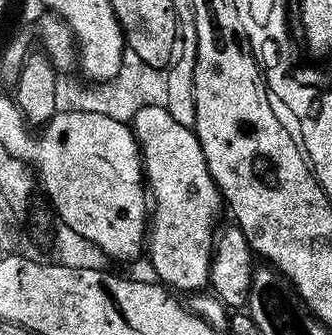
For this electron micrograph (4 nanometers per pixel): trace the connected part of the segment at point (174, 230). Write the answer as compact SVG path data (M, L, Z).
M166 105L145 106L141 111L137 111L133 120L133 130L142 153L146 188L153 202L146 252L148 254L151 252L151 265L155 268L156 275L160 277L156 278L164 286L175 291L184 289L187 295L194 295L206 290L211 280L211 255L217 240L215 220L219 217L221 198L213 175L209 175L209 163L205 163L205 151L201 151L201 143L194 128L190 124L182 125L179 121L182 120Z

